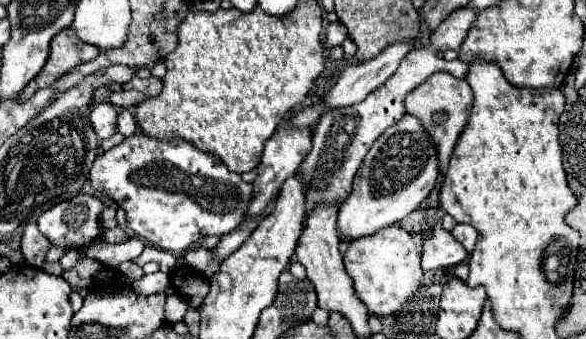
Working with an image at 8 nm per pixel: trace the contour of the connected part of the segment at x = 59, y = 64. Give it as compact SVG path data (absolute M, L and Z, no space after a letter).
M68 26L66 30L58 32L54 38L52 38L52 44L50 44L50 54L48 54L48 60L44 64L44 68L40 70L40 74L26 86L26 90L22 90L20 94L20 102L28 100L36 90L40 88L46 88L50 86L56 78L60 78L62 74L70 72L72 68L76 68L78 64L82 62L88 62L88 60L94 60L98 56L98 48L96 46L90 46L86 42L82 42L76 34L74 34L74 28Z

